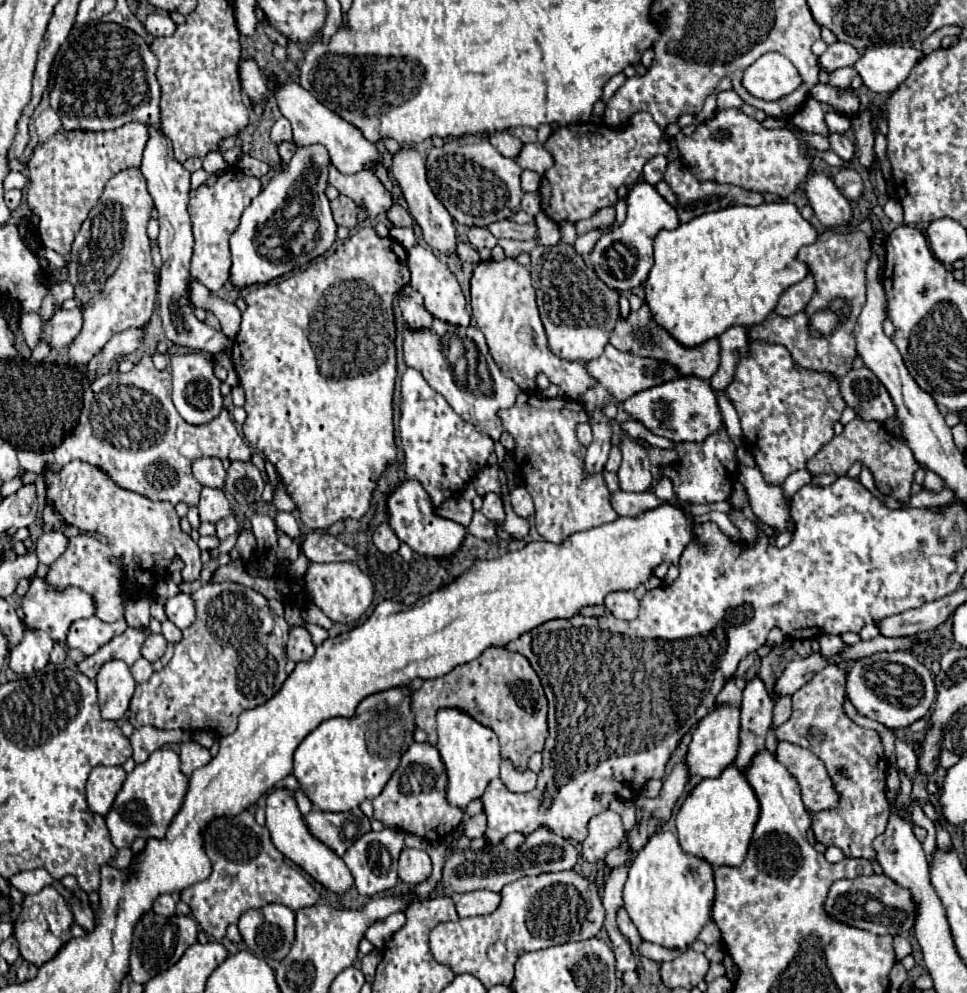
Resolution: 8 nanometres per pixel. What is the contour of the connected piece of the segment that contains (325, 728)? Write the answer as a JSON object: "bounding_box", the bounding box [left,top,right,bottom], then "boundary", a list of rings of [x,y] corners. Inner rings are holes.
{"bounding_box":[293,686,415,812],"boundary":[[[409,686],[371,694],[361,702],[355,716],[329,718],[305,736],[295,750],[293,774],[315,808],[327,812],[353,810],[363,800],[373,800],[381,794],[399,766],[403,748],[407,750],[413,744],[413,732],[415,714],[411,710]]]}

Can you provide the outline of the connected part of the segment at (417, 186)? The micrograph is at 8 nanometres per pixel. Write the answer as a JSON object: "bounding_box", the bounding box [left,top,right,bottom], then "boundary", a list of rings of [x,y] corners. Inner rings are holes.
{"bounding_box":[391,148,457,254],"boundary":[[[399,148],[399,152],[393,154],[393,168],[391,170],[393,170],[393,178],[401,186],[401,192],[407,200],[407,206],[409,206],[409,212],[411,212],[413,220],[423,230],[425,242],[441,254],[453,254],[455,252],[455,242],[457,242],[457,230],[455,230],[453,218],[449,216],[447,208],[435,198],[435,194],[431,192],[431,188],[427,184],[423,156],[417,152],[417,148]]]}

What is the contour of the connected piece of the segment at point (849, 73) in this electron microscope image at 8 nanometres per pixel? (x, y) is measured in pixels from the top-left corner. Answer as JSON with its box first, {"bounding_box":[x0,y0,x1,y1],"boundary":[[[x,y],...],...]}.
{"bounding_box":[831,66,857,88],"boundary":[[[847,66],[847,68],[839,68],[839,70],[833,70],[831,72],[831,84],[833,86],[839,86],[839,88],[847,88],[847,86],[851,86],[851,80],[853,80],[853,76],[857,74],[857,70],[853,68],[853,66]]]}

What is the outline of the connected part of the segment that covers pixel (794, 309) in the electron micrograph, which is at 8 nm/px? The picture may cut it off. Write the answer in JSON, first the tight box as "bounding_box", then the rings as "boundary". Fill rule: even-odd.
{"bounding_box":[775,274,815,316],"boundary":[[[807,274],[805,280],[801,280],[799,284],[793,284],[791,288],[787,288],[781,294],[775,312],[779,316],[793,316],[793,314],[801,312],[807,306],[807,302],[811,300],[813,292],[815,292],[815,278],[813,278],[813,274]]]}

